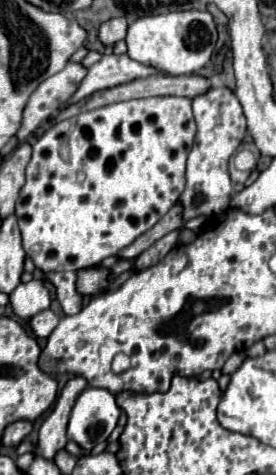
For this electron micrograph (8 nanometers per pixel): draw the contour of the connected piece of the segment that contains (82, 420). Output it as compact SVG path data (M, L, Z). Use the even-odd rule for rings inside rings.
M89 387L75 401L75 407L71 411L69 425L67 425L67 439L75 441L77 445L81 445L85 451L91 451L95 445L107 441L107 437L111 435L111 431L117 425L119 415L121 415L121 409L117 407L113 393L109 393L105 389Z

